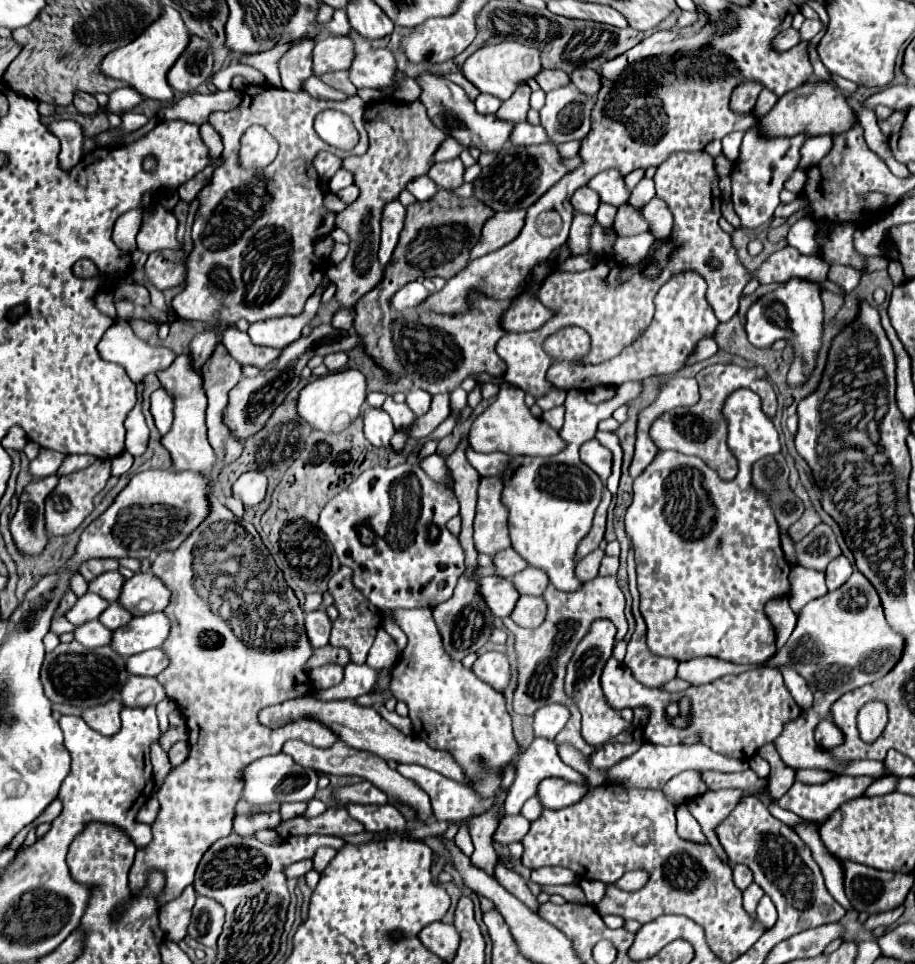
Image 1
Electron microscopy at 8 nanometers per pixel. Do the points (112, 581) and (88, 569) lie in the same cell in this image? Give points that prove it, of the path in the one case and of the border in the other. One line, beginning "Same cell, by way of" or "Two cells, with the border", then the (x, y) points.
Two cells, with the border (89, 583), (93, 582), (98, 576), (100, 576), (100, 574), (105, 574), (109, 571), (118, 571)

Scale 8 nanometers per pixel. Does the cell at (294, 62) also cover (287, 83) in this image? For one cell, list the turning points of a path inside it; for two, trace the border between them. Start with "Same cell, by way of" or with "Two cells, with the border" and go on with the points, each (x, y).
Same cell, by way of (291, 73)

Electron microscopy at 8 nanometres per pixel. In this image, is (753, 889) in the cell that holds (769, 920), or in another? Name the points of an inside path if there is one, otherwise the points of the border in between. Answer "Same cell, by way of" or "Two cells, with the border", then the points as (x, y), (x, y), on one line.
Two cells, with the border (757, 917), (756, 912), (758, 904), (760, 903), (760, 900), (765, 894)

